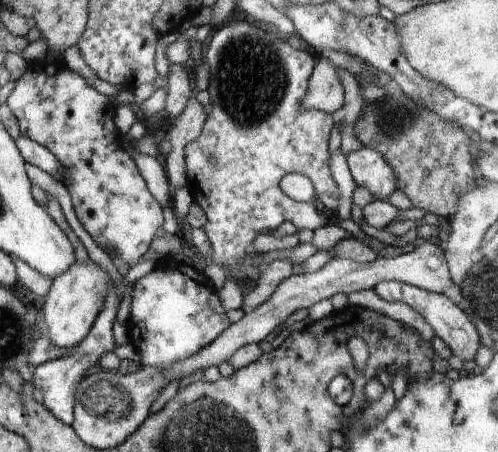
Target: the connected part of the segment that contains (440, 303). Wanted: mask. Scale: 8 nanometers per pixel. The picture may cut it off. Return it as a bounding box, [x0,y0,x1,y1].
[373,280,481,361]

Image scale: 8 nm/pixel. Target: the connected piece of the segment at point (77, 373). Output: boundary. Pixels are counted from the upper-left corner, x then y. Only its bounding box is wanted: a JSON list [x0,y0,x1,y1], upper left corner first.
[32,282,122,426]

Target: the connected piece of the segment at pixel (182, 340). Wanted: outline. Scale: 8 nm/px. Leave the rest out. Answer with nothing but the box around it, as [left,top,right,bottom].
[125,263,231,370]

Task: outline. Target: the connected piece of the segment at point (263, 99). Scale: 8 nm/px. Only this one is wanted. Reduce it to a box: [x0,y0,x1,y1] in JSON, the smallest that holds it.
[185,20,340,288]

